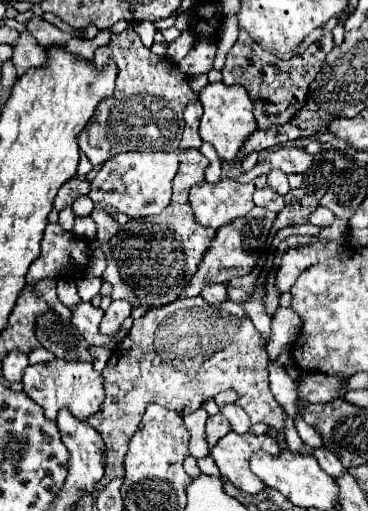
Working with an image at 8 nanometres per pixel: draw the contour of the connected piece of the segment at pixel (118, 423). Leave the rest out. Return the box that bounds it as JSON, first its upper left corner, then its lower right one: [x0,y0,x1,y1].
[88,298,286,486]

